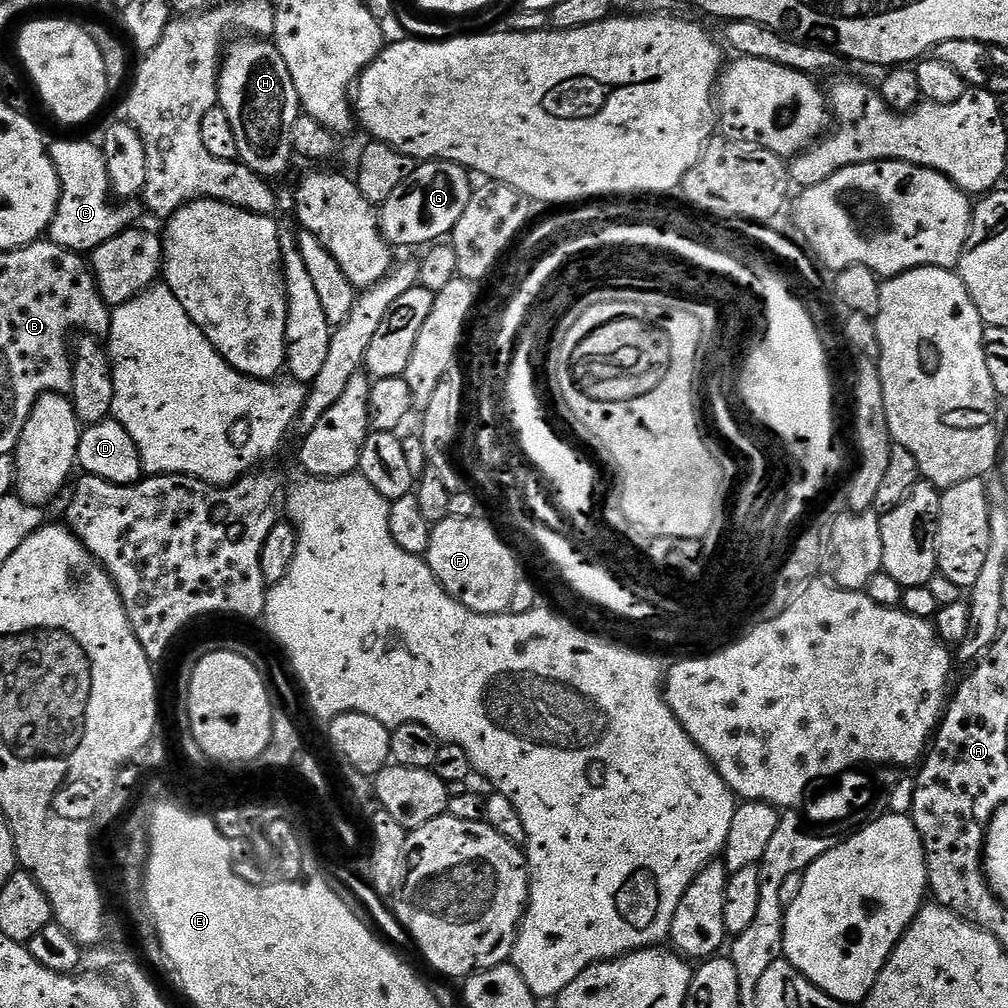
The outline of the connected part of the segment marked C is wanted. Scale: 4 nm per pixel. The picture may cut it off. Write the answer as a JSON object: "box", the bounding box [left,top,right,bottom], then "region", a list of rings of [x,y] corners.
{"box":[47,140,133,254],"region":[[[60,140],[56,145],[51,145],[50,155],[60,179],[60,201],[47,231],[53,244],[72,252],[90,254],[102,242],[114,238],[133,223],[128,206],[114,202],[110,195],[112,183],[108,177],[104,150],[99,143],[91,144],[88,140]]]}

